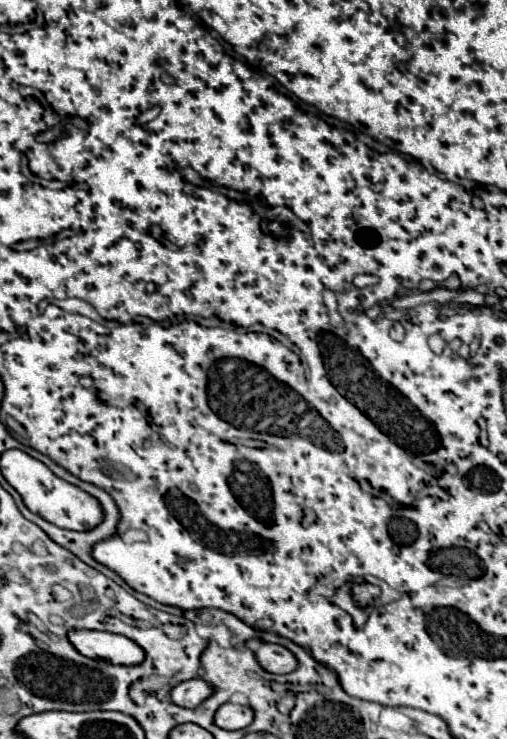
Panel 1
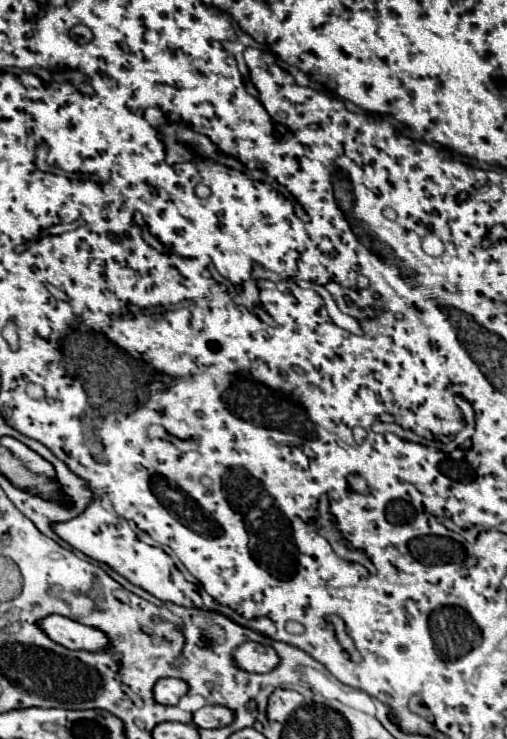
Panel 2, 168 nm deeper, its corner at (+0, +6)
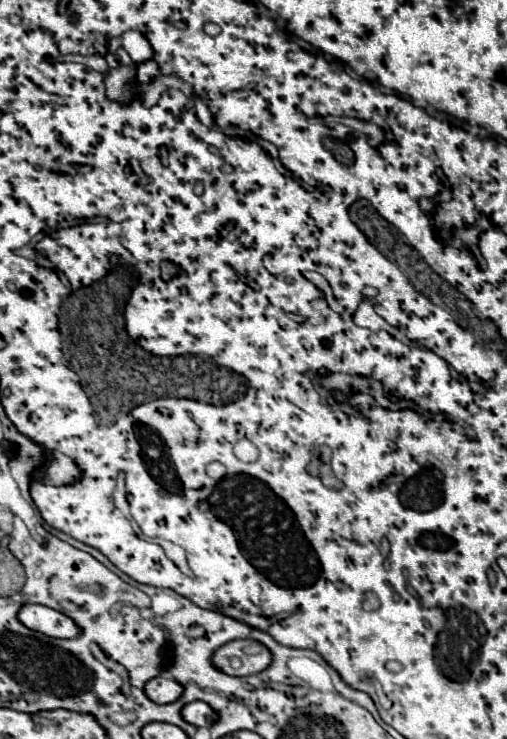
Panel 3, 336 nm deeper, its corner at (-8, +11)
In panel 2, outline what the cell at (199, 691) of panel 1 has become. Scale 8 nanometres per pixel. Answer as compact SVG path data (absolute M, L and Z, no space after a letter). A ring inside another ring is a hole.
M162 678L154 686L156 702L170 704L170 706L176 706L186 692L188 692L188 684L178 678Z

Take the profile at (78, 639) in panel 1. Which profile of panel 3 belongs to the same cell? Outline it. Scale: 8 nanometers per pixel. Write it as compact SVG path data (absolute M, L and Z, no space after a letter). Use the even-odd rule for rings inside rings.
M30 603L22 605L18 611L18 621L32 631L58 639L70 639L80 633L80 629L70 617L44 605L30 605Z

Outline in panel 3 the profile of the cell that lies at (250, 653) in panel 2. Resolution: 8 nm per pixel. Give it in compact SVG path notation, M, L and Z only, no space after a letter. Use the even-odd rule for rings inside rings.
M238 639L222 645L212 655L212 665L226 675L244 677L264 671L272 661L270 651L254 639Z

